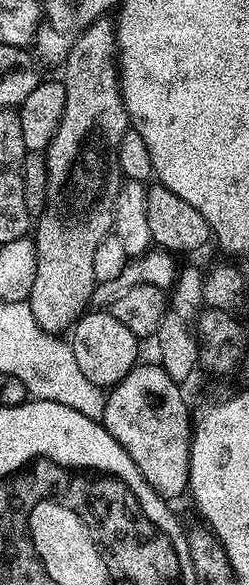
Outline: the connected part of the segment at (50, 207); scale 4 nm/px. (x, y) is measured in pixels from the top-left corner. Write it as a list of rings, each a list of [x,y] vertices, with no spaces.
[[[106,16],[96,19],[78,36],[74,47],[68,52],[64,63],[64,116],[56,136],[52,136],[52,144],[44,151],[46,212],[37,219],[36,229],[32,234],[38,249],[38,263],[28,303],[39,328],[44,333],[55,336],[65,335],[74,323],[87,313],[91,305],[96,285],[92,276],[92,256],[96,256],[100,240],[104,240],[104,236],[111,234],[114,229],[116,192],[120,192],[124,181],[122,170],[118,167],[118,149],[120,139],[126,130],[131,129],[132,123],[126,111],[126,99],[122,96],[116,65],[116,26],[108,19]]]

